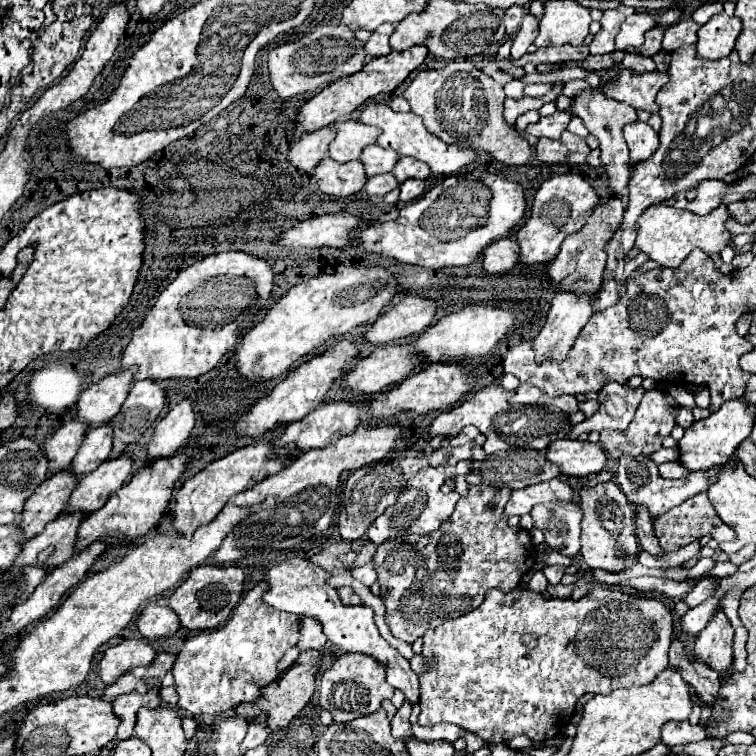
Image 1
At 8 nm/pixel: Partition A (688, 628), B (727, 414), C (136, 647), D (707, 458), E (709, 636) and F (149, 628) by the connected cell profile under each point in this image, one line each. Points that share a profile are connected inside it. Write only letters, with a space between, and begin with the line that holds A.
A
B D
C
E
F

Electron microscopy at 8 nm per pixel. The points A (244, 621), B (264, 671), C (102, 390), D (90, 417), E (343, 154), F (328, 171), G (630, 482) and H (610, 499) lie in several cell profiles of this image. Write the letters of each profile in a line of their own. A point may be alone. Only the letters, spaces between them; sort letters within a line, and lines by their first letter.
A B
C D
E
F
G
H

